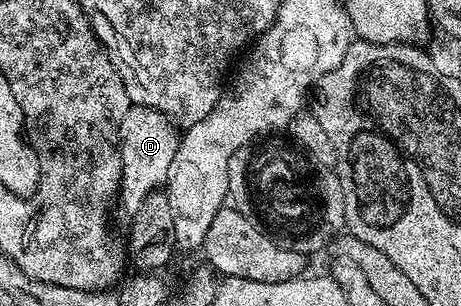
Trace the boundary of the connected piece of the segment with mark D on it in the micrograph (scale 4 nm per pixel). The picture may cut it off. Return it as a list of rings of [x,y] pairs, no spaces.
[[[130,105],[127,116],[123,116],[117,133],[121,148],[121,189],[119,206],[132,216],[155,191],[162,189],[168,180],[168,169],[175,157],[179,134],[166,114],[160,114],[149,106]]]

